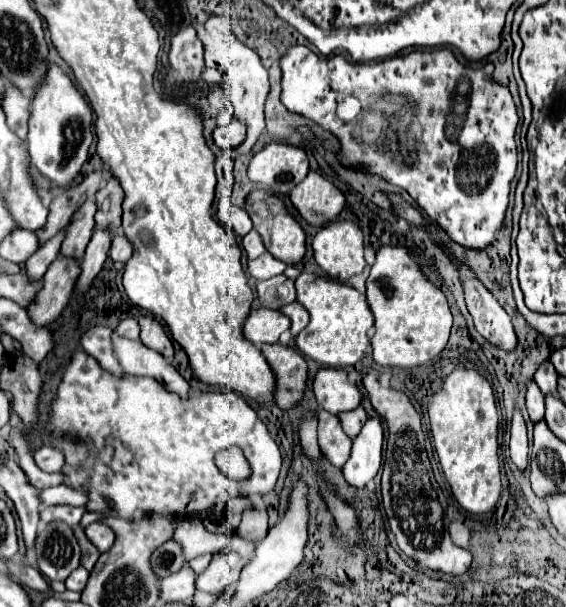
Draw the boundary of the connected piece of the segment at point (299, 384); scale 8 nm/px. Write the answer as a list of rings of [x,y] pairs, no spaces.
[[[281,343],[265,345],[261,347],[261,353],[277,375],[275,403],[285,411],[297,407],[303,399],[307,383],[307,363],[303,355],[297,349]]]

